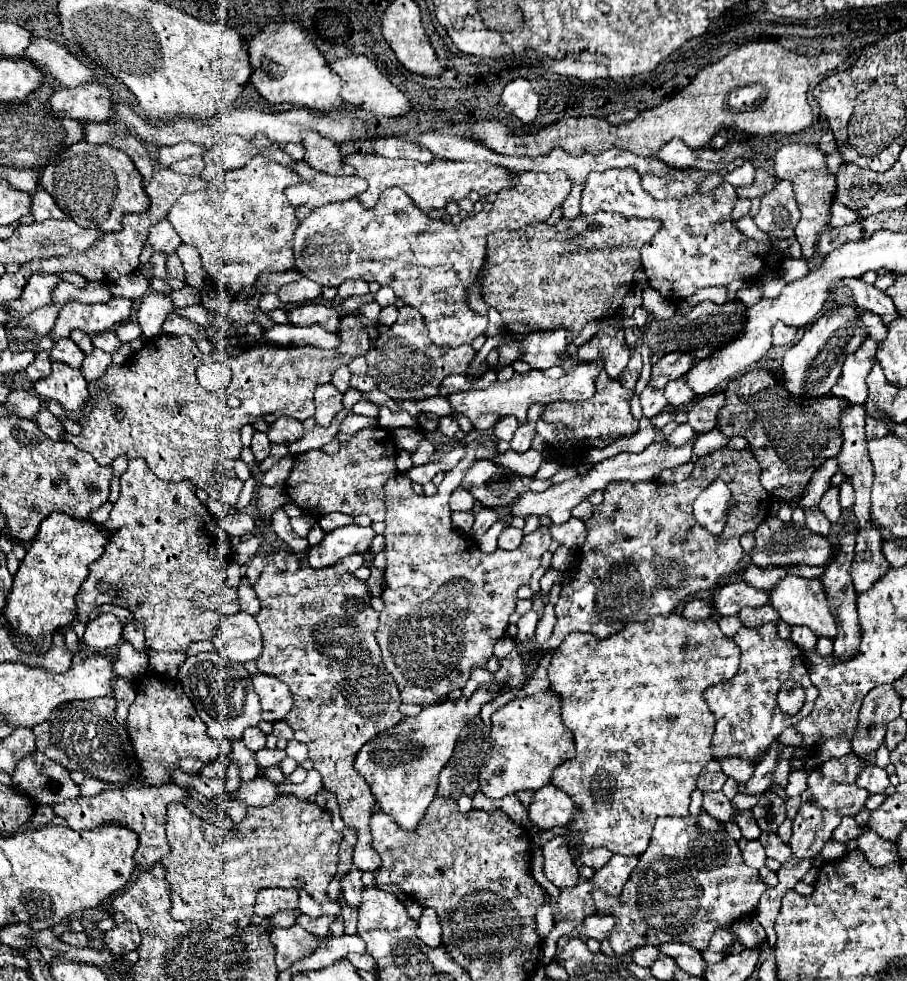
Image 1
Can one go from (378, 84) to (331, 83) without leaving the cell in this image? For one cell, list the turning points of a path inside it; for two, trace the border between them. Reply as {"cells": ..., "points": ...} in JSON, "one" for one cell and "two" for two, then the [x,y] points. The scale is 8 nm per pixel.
{"cells":"two","points":[[329,63],[329,68],[344,82],[340,95],[345,104]]}

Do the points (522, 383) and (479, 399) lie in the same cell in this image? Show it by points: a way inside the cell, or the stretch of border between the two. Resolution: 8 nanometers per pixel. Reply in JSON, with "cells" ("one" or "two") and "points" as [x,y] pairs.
{"cells":"one","points":[[505,398]]}

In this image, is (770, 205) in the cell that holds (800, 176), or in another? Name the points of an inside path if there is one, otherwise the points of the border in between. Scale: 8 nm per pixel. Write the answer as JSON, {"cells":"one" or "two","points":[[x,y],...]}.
{"cells":"two","points":[[778,179],[792,182],[793,192],[795,193],[800,212],[800,220],[795,228],[793,238]]}

